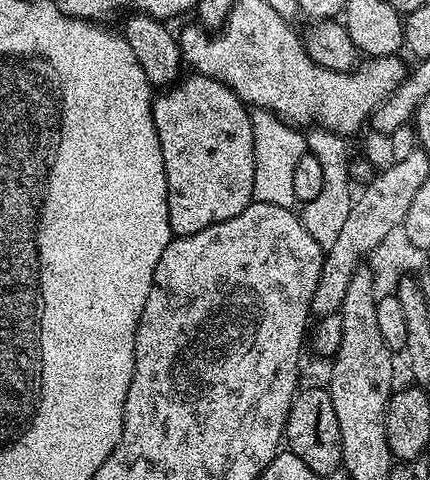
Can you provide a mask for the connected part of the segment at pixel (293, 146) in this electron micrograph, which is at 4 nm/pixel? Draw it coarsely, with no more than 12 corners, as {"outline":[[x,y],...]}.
{"outline":[[253,109],[253,201],[293,207],[305,135]]}

